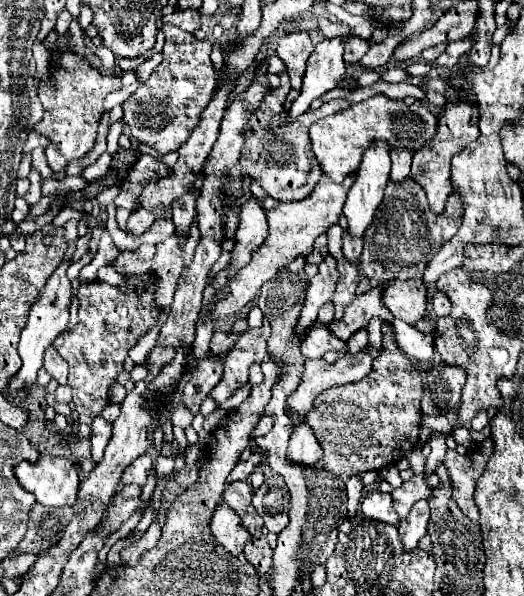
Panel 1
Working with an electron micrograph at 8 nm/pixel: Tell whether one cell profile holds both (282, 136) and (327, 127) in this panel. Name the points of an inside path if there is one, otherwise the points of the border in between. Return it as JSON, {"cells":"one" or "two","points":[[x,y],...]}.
{"cells":"two","points":[[323,175],[320,165],[317,165],[316,157],[313,157],[311,145],[309,145],[309,127],[326,116],[337,114],[349,108],[351,103]]}

